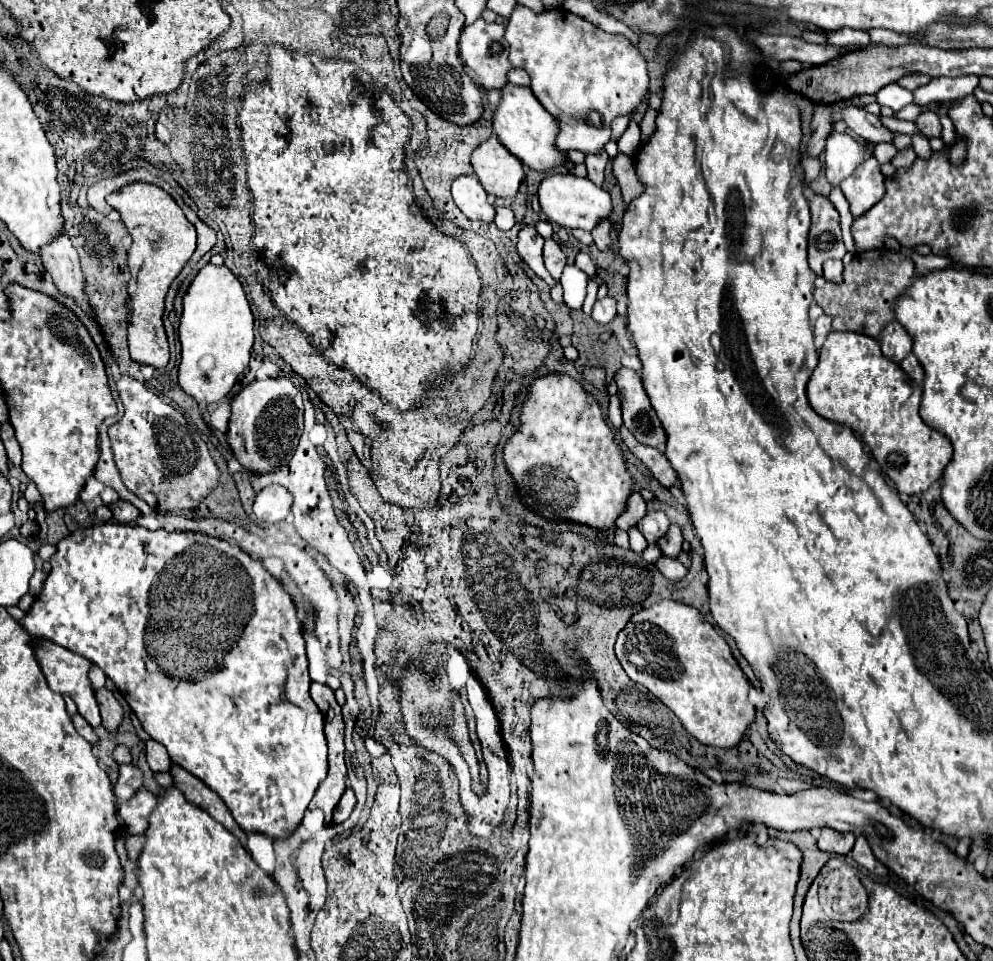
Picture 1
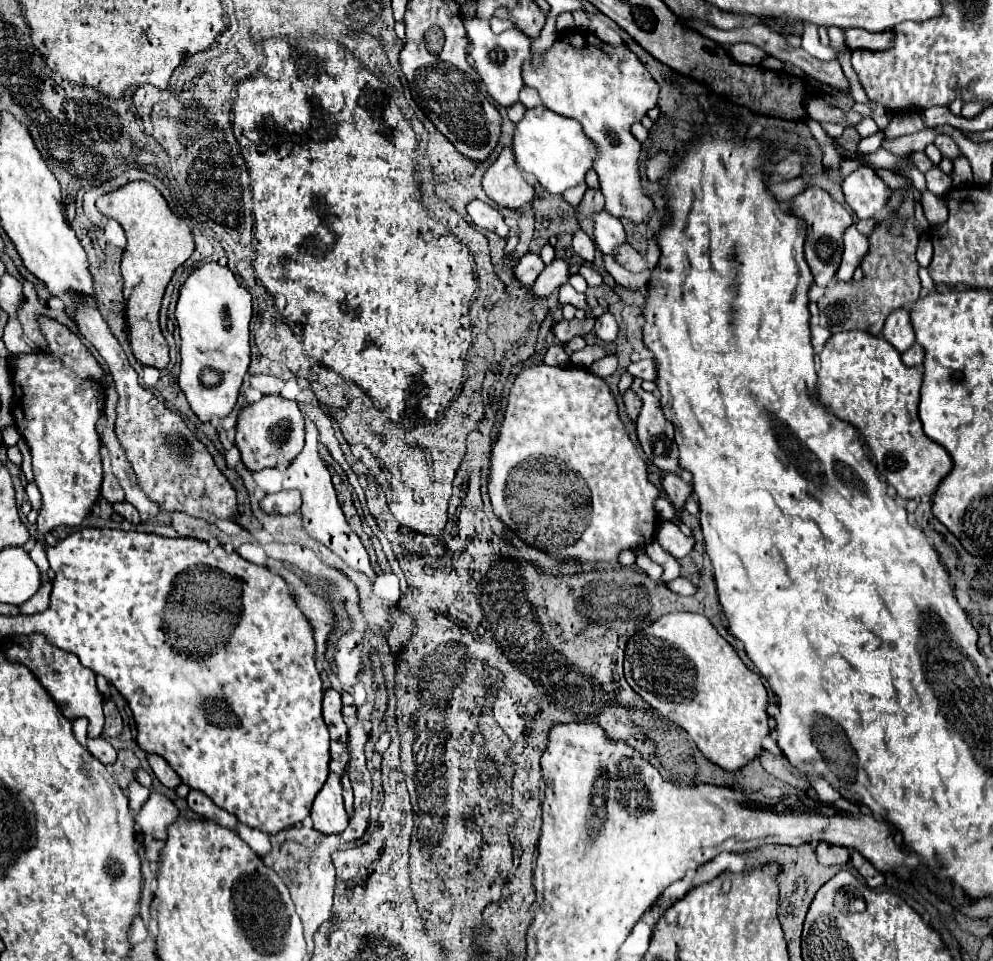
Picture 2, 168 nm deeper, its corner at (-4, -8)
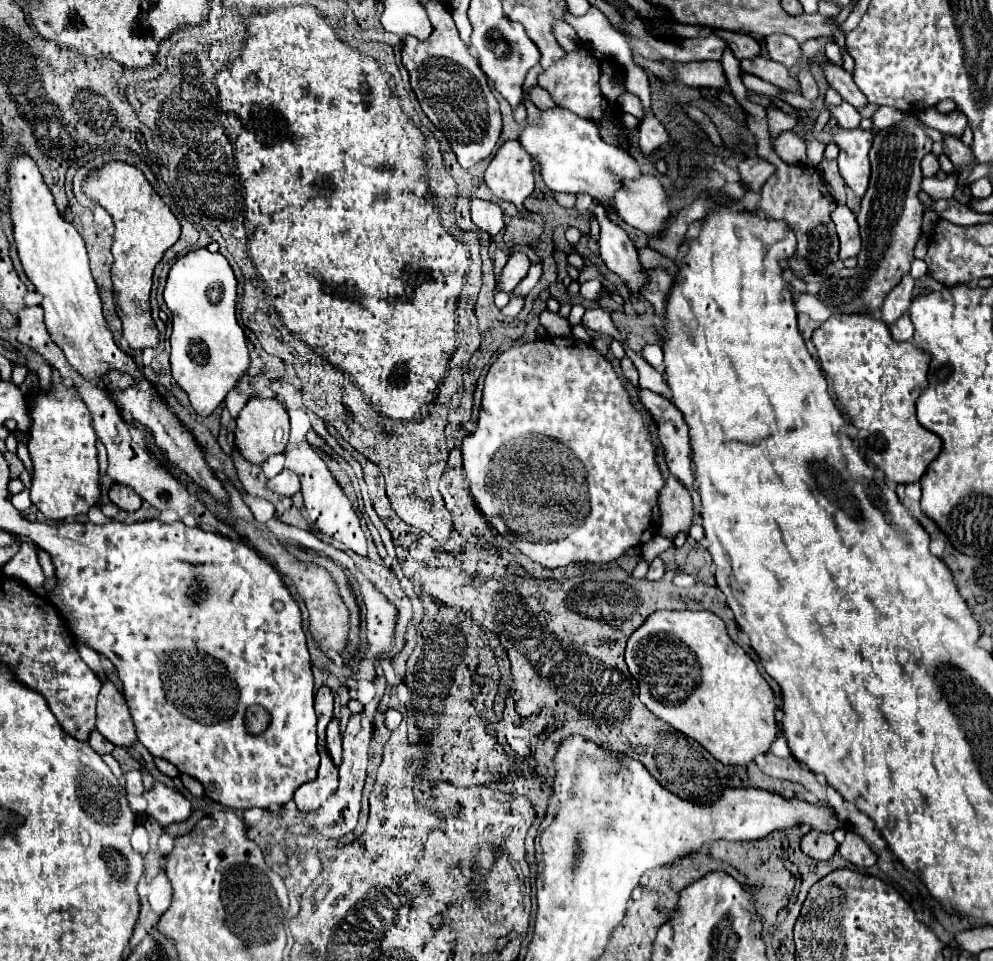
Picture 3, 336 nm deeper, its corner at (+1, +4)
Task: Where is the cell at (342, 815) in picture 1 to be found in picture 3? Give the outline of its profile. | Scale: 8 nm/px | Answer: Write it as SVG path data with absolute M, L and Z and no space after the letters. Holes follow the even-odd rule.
M332 720L328 724L328 730L326 730L326 746L328 746L328 752L334 760L336 766L342 764L342 736L338 732L338 726L336 726L336 720Z

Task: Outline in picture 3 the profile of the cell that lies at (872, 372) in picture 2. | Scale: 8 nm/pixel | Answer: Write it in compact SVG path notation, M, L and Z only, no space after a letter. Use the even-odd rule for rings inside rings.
M870 314L830 316L820 328L814 330L812 342L816 346L822 370L832 380L836 398L844 406L850 422L858 428L858 448L864 454L864 458L872 462L876 468L884 470L886 478L896 484L920 482L930 462L942 450L942 440L934 432L920 426L914 408L916 398L928 384L930 356L926 352L920 352L920 348L916 348L912 342L896 344L888 326L882 320L872 318Z

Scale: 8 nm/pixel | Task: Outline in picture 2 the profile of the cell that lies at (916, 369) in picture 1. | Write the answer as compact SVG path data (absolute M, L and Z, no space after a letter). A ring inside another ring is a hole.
M915 342L909 350L905 350L903 354L901 354L903 358L903 362L907 364L907 366L921 366L923 364L923 348Z

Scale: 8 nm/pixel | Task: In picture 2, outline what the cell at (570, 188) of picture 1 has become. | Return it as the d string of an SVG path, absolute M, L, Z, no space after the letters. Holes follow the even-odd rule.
M605 210L599 212L595 218L595 238L599 250L605 254L615 254L619 246L627 244L627 234L623 230L623 224Z

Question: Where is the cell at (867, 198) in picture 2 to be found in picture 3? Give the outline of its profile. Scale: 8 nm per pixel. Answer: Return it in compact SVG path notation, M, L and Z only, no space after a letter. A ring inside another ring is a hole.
M836 130L834 134L834 142L840 146L838 154L840 176L858 198L862 198L868 190L870 180L868 152L872 146L872 138L874 134L866 130Z

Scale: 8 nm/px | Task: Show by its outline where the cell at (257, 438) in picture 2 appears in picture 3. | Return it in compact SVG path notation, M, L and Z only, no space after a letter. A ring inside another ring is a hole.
M250 398L248 404L242 408L240 416L236 418L236 430L234 430L234 444L238 452L252 464L262 464L268 456L284 452L288 438L290 438L290 420L288 412L276 398Z

